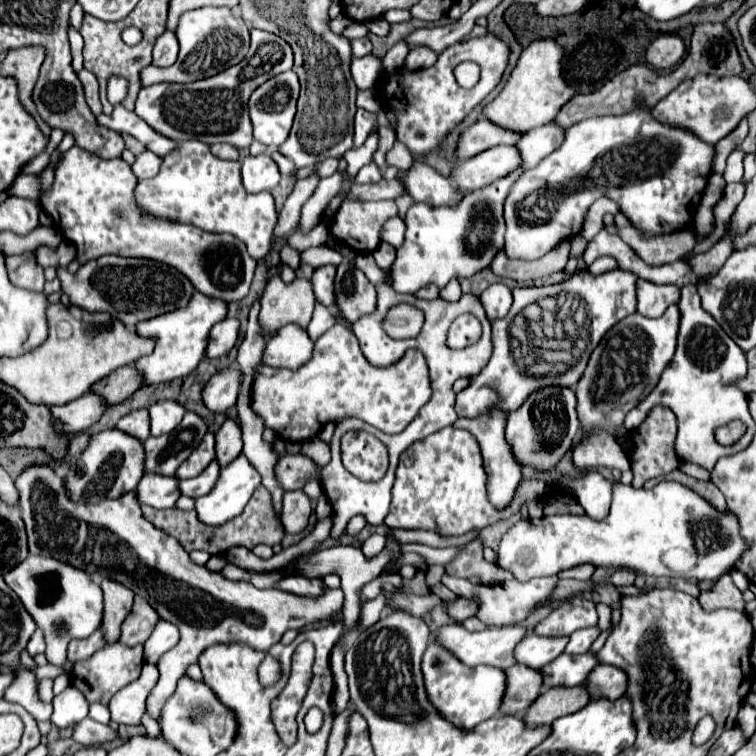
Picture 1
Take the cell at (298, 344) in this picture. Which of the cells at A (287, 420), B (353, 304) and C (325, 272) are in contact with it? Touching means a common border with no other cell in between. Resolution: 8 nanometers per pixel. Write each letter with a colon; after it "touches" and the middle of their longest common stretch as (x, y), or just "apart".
A: touches (288, 368)
B: apart
C: apart

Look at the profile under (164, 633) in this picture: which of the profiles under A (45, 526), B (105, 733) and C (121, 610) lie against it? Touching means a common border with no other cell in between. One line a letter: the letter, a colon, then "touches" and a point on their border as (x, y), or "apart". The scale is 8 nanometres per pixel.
A: touches (176, 642)
B: apart
C: apart

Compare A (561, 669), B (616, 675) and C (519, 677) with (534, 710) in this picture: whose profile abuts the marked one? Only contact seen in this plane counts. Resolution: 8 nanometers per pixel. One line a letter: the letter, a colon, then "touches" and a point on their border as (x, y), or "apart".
A: touches (563, 685)
B: touches (587, 690)
C: touches (532, 703)

